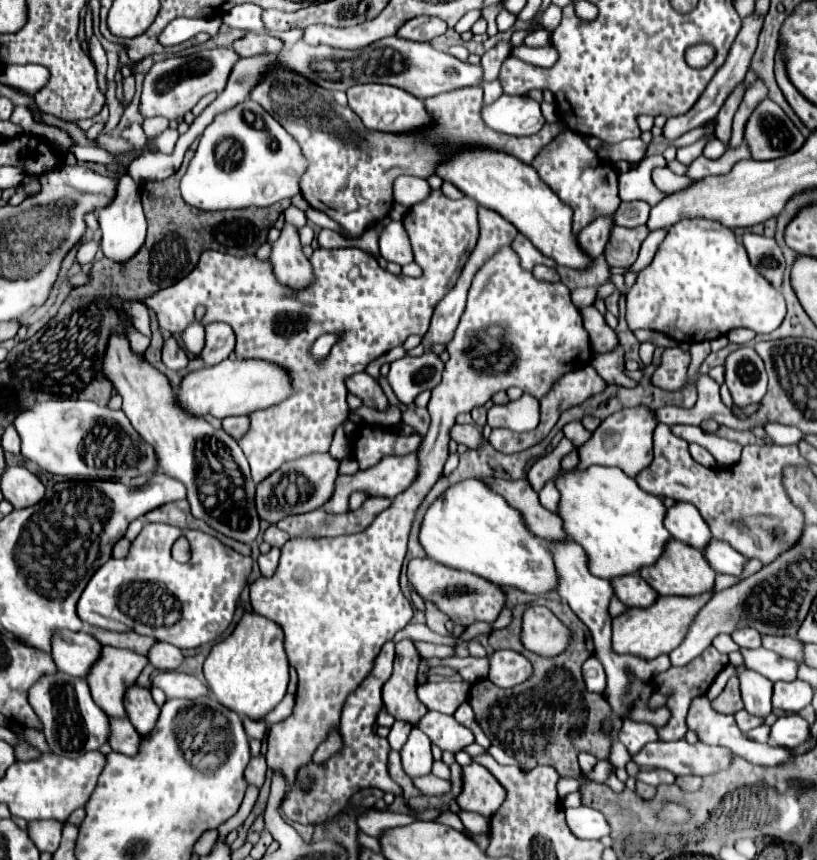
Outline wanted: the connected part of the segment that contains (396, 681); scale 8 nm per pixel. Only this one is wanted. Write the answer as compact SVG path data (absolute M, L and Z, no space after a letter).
M412 641L396 643L394 673L382 689L386 711L394 719L406 721L410 725L418 725L418 721L428 713L428 709L416 695L418 663L420 663L420 655Z

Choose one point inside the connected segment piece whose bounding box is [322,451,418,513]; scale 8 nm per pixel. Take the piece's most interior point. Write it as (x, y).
(392, 475)

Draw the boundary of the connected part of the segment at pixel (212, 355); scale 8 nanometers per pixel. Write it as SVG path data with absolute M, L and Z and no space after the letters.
M210 323L206 325L206 347L200 353L206 365L218 365L220 361L228 359L234 351L236 337L228 323Z

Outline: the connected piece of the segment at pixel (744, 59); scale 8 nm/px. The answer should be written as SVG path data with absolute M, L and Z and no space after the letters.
M750 15L750 17L744 19L742 23L744 23L744 25L742 25L742 29L740 29L740 33L738 33L732 49L730 49L730 55L728 55L726 63L724 63L724 65L720 67L720 71L712 77L712 81L708 83L704 95L696 101L696 105L694 105L688 113L678 115L678 117L670 117L670 119L666 121L666 125L664 125L664 135L666 135L670 141L678 139L680 135L684 135L684 133L690 131L690 129L702 127L706 121L716 119L716 115L718 115L722 103L726 101L728 93L732 91L732 87L746 77L746 71L748 71L748 67L750 67L752 55L754 55L754 51L756 51L756 39L758 39L758 33L760 33L760 29L762 29L762 19L756 19L756 15Z

